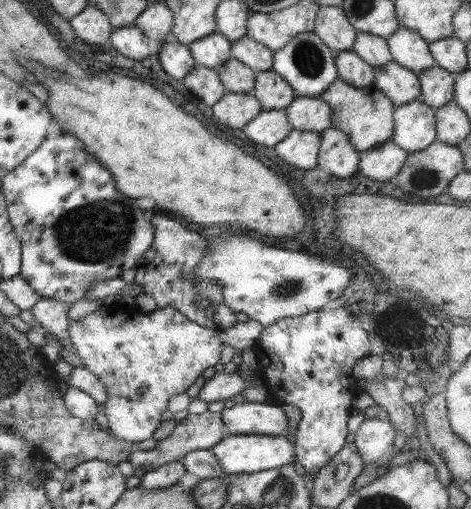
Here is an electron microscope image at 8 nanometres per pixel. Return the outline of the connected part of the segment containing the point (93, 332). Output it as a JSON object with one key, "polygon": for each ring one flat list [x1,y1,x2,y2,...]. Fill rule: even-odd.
{"polygon":[[118,304,102,305,77,320,69,321,68,325,72,352,79,358,81,366,96,376,105,389,107,398,103,406,109,432,133,446,137,442,152,438,153,432,162,423,162,414,167,408,169,398,185,393,205,368,217,364,221,354,218,333,215,329,195,324,171,307,156,307,147,314,137,308]]}

